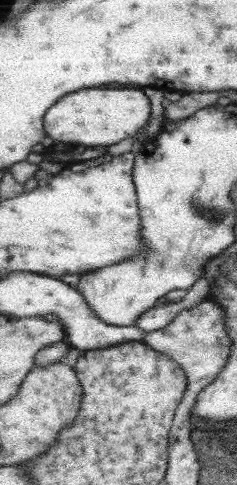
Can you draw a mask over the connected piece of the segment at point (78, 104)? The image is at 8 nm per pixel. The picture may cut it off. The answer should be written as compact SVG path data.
M85 88L85 90L77 90L73 94L67 94L63 98L59 98L59 104L55 102L47 114L43 116L43 130L45 134L51 138L49 143L65 142L70 147L82 144L83 146L109 146L117 144L124 138L133 136L139 128L143 128L149 120L149 100L143 92L139 90L99 90L99 88Z

